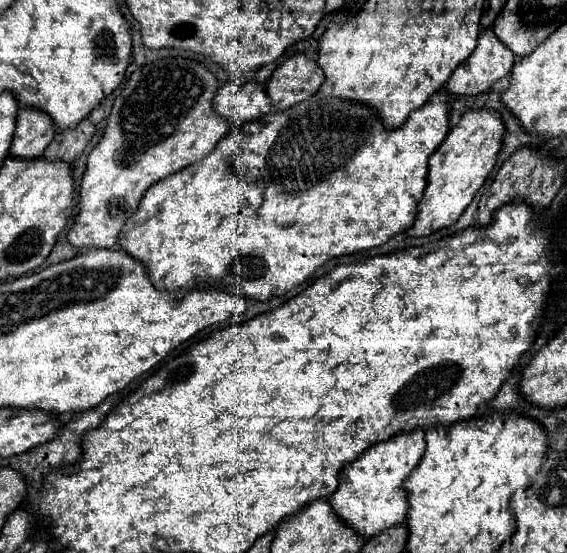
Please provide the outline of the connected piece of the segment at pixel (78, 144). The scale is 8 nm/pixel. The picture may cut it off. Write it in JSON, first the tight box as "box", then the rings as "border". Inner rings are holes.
{"box":[43,120,95,164],"border":[[[83,120],[83,124],[79,124],[79,128],[71,128],[71,132],[57,132],[51,144],[45,148],[43,156],[47,160],[73,164],[75,158],[89,144],[93,134],[95,134],[95,126],[91,126],[89,120]]]}

